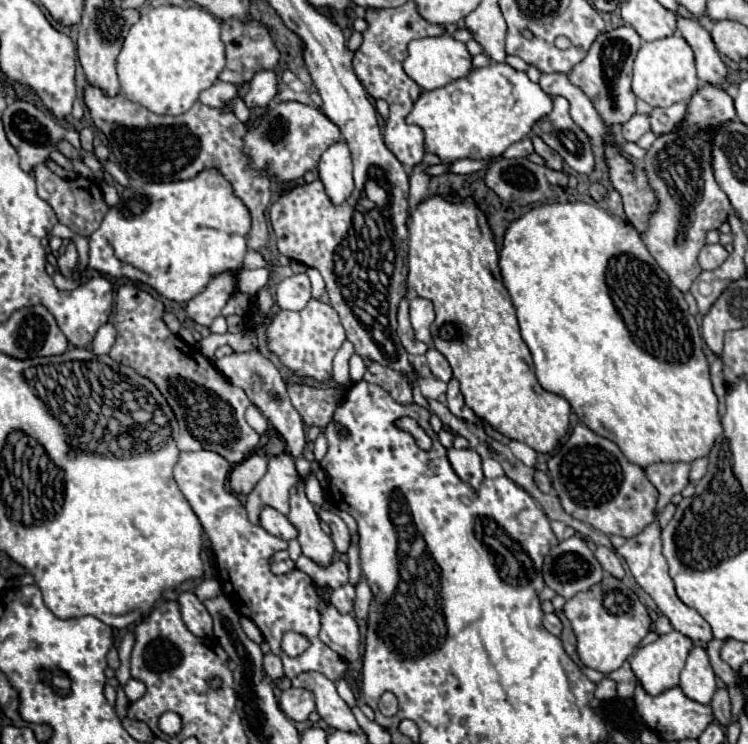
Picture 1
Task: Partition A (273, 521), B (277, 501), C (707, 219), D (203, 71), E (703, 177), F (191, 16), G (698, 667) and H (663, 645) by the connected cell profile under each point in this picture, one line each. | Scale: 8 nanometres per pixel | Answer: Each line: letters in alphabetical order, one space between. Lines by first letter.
A
B
C E
D F
G
H

